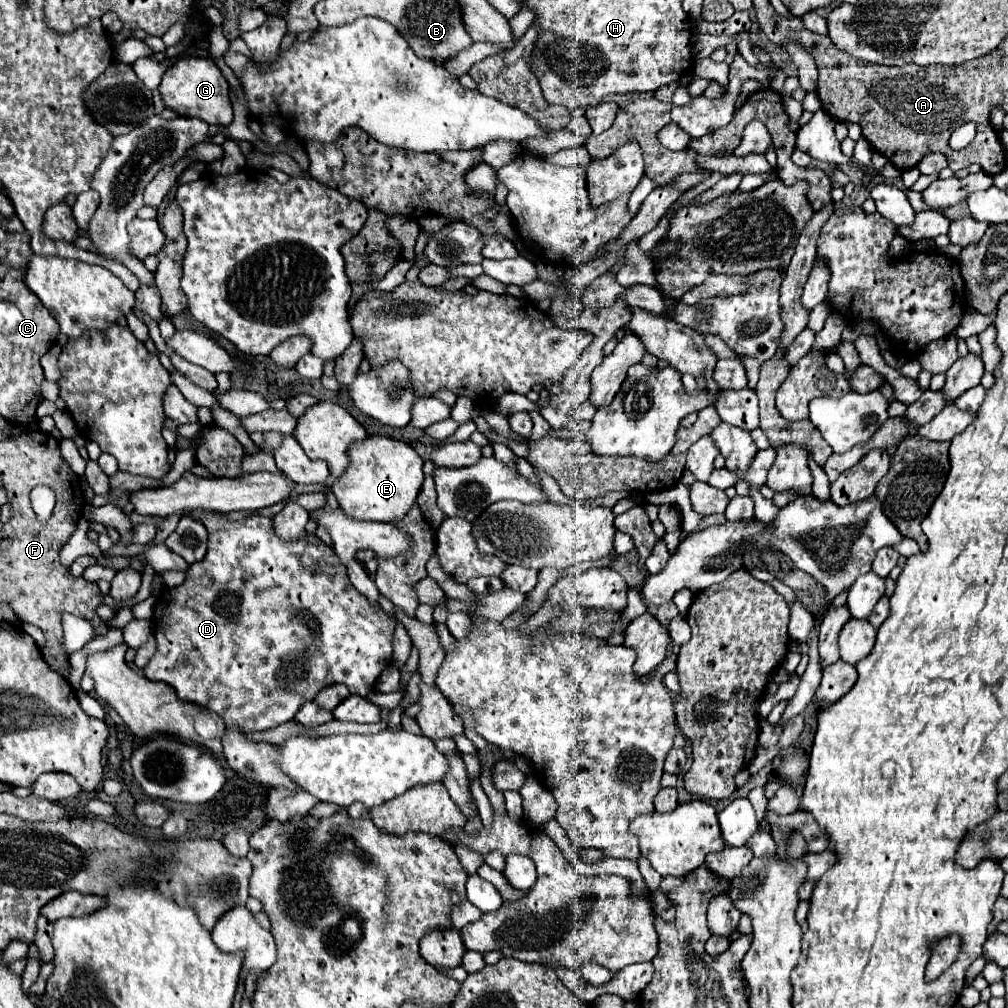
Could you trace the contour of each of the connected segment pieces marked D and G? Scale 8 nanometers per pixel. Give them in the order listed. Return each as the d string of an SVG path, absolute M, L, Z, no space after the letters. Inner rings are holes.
M193 509L193 511L189 511L189 515L207 527L209 549L207 549L207 555L199 563L193 563L187 569L187 579L183 585L165 589L165 593L161 591L161 595L157 597L157 605L155 605L155 613L153 613L157 651L151 657L149 665L143 669L147 679L163 681L163 683L171 685L177 691L177 697L181 701L195 703L195 705L209 709L211 713L217 713L229 729L237 729L241 733L265 731L265 729L283 725L287 721L293 721L297 715L297 709L303 705L303 701L315 699L315 695L331 683L343 683L361 697L367 697L367 693L373 691L377 677L387 667L387 663L391 661L391 655L393 655L393 647L391 647L393 629L385 629L385 625L381 625L381 617L377 617L377 613L373 613L373 609L369 609L369 601L365 601L365 597L361 597L361 593L357 593L357 589L353 589L353 585L349 585L345 565L339 561L339 557L335 555L335 551L331 547L327 547L317 535L307 535L307 533L299 541L283 541L273 529L273 519L257 515L257 513L249 513L247 517L243 517L239 521L231 521L223 513L215 513L215 511L207 511L207 509Z
M179 59L169 67L159 85L159 93L167 109L175 111L179 117L197 117L209 125L227 127L233 121L233 107L229 99L229 83L221 75L219 67L211 59Z

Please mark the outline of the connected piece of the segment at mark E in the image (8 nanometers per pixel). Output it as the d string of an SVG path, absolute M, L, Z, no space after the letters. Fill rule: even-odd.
M367 437L349 447L351 467L333 483L333 493L345 515L361 521L401 521L417 501L423 485L423 459L413 447L387 439L387 437Z

